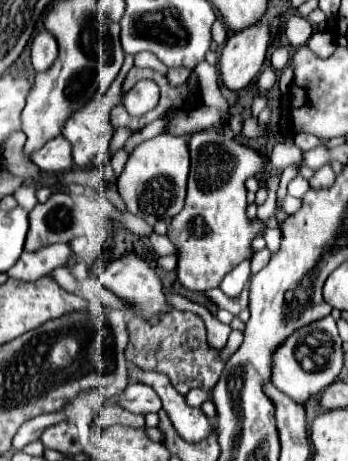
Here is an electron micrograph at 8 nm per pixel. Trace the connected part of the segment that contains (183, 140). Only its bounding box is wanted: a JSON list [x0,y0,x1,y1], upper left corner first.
[118,134,190,226]

